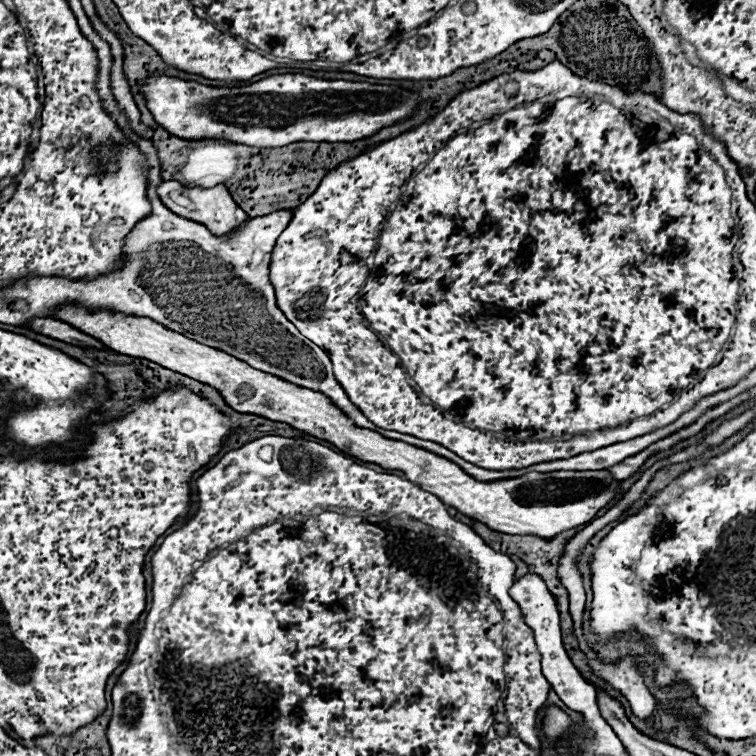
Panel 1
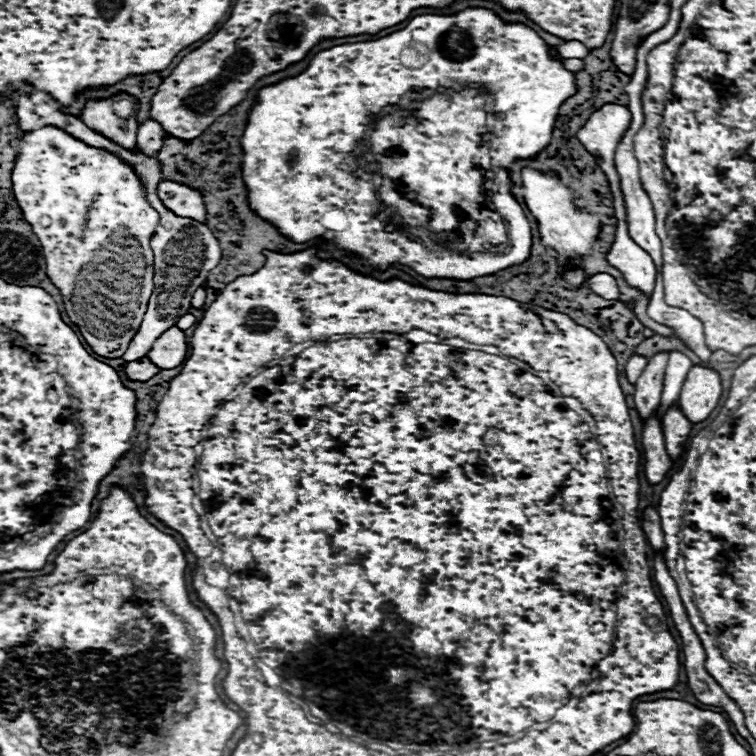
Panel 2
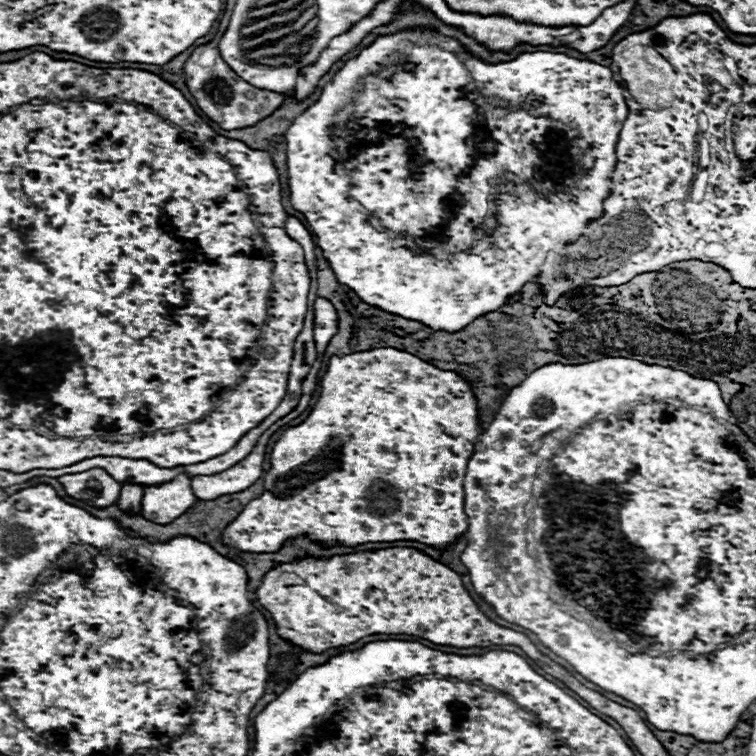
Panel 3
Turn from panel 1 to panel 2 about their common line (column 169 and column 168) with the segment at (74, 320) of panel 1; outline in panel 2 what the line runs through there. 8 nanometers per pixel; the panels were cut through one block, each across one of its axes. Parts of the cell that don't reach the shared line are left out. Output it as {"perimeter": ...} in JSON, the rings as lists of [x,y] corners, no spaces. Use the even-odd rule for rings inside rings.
{"perimeter":[[[172,326],[168,328],[168,332],[164,332],[156,344],[152,346],[152,350],[148,352],[148,358],[158,366],[158,368],[176,368],[178,364],[182,364],[186,360],[186,336],[180,328]]]}

